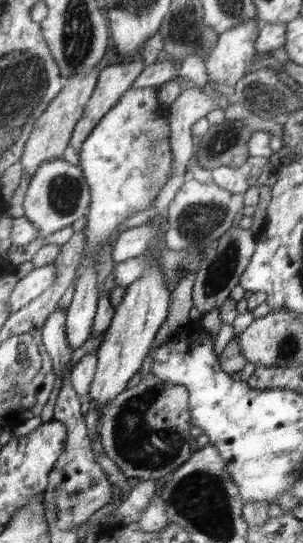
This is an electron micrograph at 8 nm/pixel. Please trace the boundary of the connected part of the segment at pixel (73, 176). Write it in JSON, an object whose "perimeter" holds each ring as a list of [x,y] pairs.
{"perimeter":[[[51,159],[31,177],[23,207],[24,215],[37,227],[39,236],[56,233],[85,215],[91,203],[91,190],[83,169],[64,159]]]}

